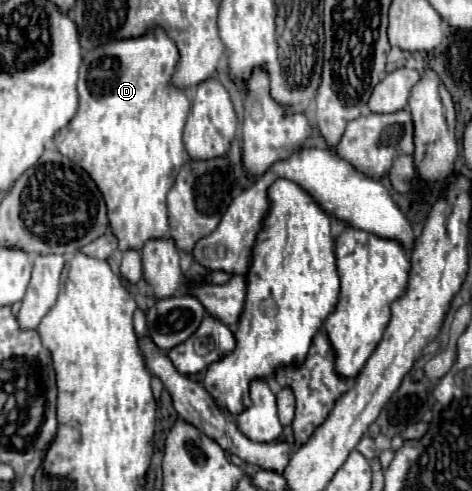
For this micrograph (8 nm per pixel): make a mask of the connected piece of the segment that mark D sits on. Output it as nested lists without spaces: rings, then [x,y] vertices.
[[[160,26],[144,32],[138,38],[114,40],[92,48],[80,66],[78,112],[68,122],[68,126],[64,126],[54,136],[58,152],[84,168],[100,188],[108,206],[110,228],[118,238],[120,250],[140,250],[146,240],[168,234],[166,194],[172,188],[182,164],[186,162],[182,130],[190,108],[184,88],[172,84],[178,60],[180,52],[176,42]]]

